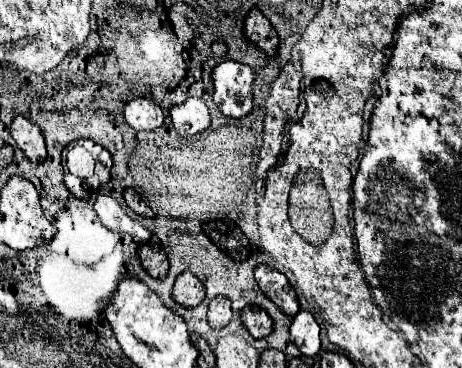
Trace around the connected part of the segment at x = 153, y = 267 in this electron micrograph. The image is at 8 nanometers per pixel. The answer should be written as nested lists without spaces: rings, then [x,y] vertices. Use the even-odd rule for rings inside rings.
[[[151,236],[151,240],[143,246],[137,248],[137,254],[139,254],[139,260],[141,260],[141,266],[153,276],[153,278],[159,278],[163,280],[167,276],[167,270],[169,270],[169,262],[167,262],[167,256],[161,248],[161,242],[157,236]]]

